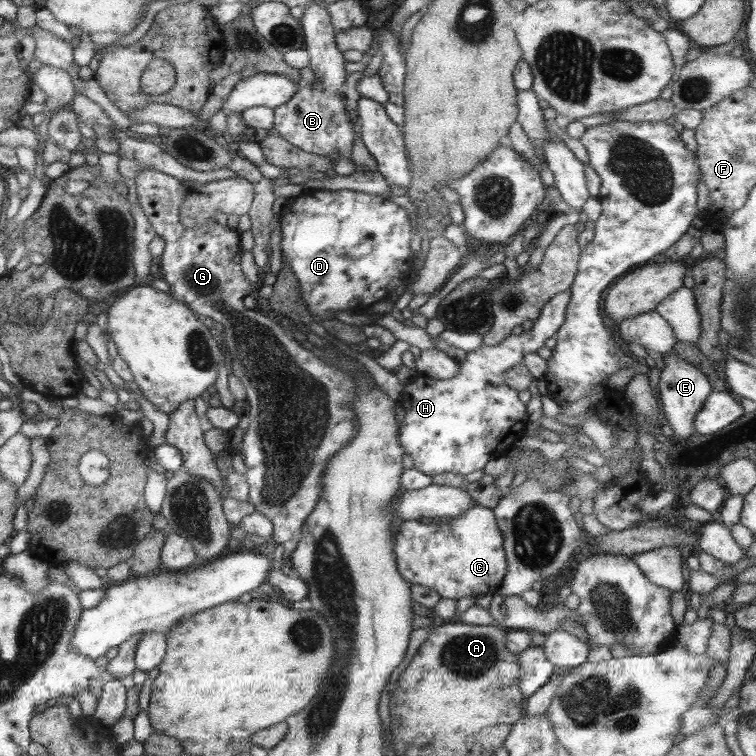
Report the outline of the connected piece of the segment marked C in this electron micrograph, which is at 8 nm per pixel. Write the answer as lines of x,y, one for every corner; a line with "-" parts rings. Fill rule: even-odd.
473,504
445,524
407,520
401,521
396,529
393,552
397,570
407,582
426,586
435,590
440,598
451,600
493,595
499,588
505,574
505,555
501,531
491,509

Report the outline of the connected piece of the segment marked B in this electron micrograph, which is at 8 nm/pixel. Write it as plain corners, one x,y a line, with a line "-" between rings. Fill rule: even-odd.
310,2
305,6
303,16
298,21
302,30
302,46
309,54
309,68
315,81
310,86
299,86
295,94
285,104
273,109
273,130
301,150
325,157
331,152
348,153
355,140
355,132
345,111
344,95
339,86
345,82
348,73
343,69
346,61
336,46
334,28
325,5

